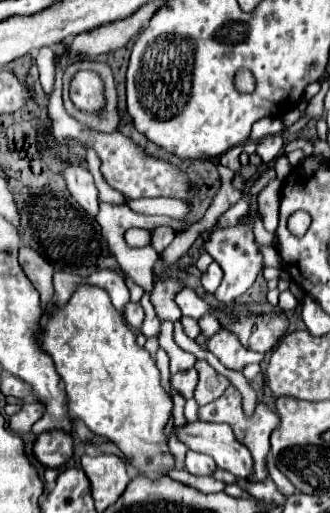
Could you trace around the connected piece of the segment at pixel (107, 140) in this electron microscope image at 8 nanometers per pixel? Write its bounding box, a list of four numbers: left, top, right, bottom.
[48,41,192,201]

